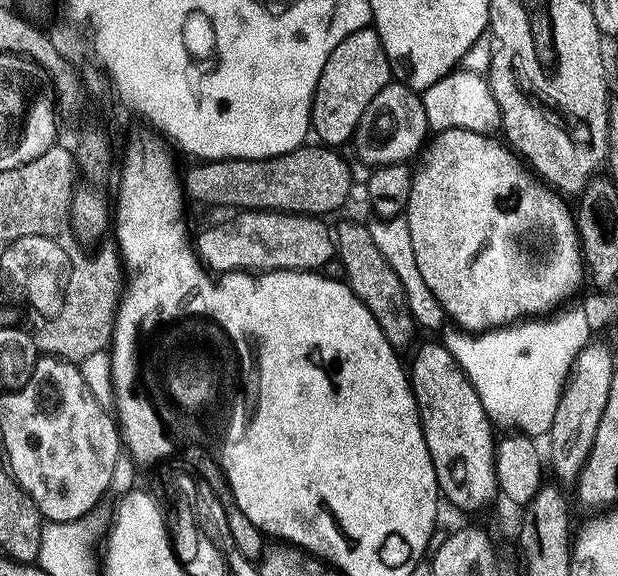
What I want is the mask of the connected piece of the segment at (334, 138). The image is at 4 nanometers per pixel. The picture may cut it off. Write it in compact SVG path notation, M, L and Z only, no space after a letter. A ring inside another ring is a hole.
M374 27L362 28L357 34L345 38L345 42L341 42L341 46L333 50L315 91L315 101L311 107L311 127L314 135L319 135L318 143L336 150L342 149L342 144L350 145L366 110L391 83L391 63Z

